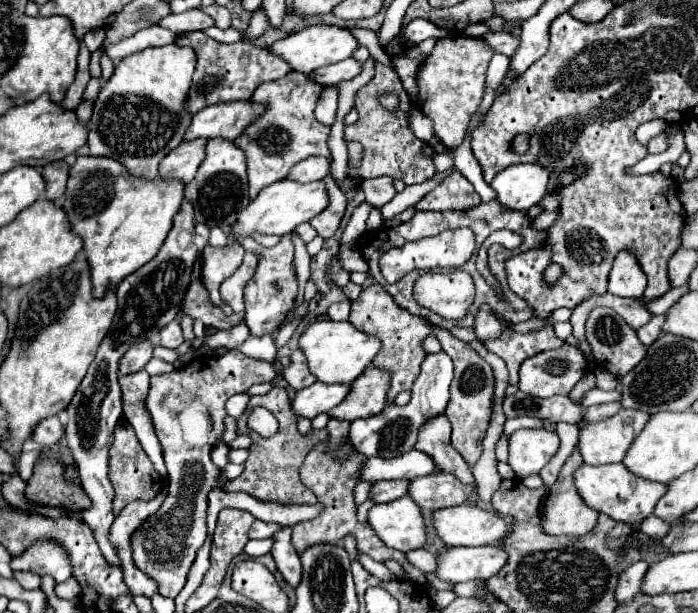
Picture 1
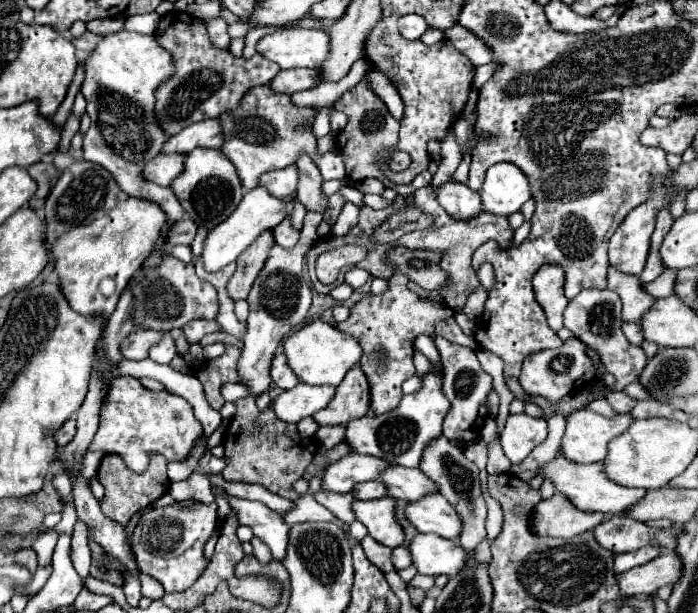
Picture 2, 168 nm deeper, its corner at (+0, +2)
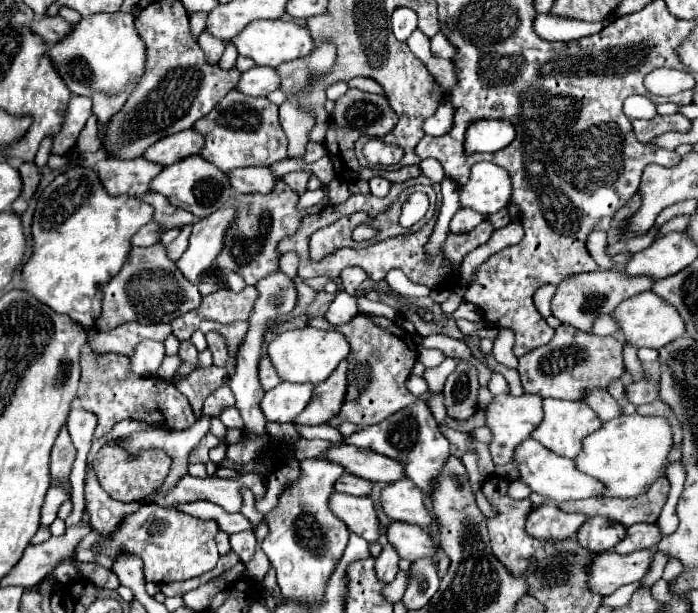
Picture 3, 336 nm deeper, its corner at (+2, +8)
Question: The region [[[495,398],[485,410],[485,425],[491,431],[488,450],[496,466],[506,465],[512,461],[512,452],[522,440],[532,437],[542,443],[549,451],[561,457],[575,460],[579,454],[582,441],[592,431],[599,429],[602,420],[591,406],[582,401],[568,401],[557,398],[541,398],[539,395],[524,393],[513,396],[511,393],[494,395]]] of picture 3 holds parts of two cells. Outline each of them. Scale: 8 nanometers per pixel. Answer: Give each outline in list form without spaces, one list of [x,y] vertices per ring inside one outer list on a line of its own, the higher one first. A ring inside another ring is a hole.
[[[511,393],[494,395],[495,398],[487,405],[485,410],[485,425],[491,431],[491,441],[488,450],[496,466],[506,465],[512,461],[512,452],[522,443],[522,440],[531,437],[536,424],[543,419],[542,398],[539,395],[524,393],[513,396]]]
[[[542,398],[542,407],[543,419],[539,424],[536,424],[535,430],[531,432],[531,437],[556,455],[572,460],[575,460],[576,455],[579,454],[583,439],[587,435],[591,435],[592,431],[599,429],[603,422],[584,400],[568,401],[557,398]]]

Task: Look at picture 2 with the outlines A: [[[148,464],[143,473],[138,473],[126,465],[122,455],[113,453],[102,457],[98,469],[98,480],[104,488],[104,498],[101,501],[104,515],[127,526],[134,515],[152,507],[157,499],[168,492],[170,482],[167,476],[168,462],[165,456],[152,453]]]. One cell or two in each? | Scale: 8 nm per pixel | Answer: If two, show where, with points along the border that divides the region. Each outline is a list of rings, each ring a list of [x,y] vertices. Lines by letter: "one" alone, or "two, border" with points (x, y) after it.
A: one

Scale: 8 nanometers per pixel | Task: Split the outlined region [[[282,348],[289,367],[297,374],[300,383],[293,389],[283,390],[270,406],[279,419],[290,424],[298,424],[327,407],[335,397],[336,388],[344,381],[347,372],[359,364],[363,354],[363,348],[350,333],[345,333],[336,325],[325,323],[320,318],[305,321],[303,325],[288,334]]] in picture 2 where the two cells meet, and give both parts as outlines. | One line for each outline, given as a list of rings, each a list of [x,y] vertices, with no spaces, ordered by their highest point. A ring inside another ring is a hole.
[[[320,318],[305,321],[303,325],[288,334],[282,348],[284,355],[287,356],[289,367],[297,374],[300,382],[334,388],[344,381],[349,370],[359,364],[363,354],[363,348],[350,333],[345,333],[336,325],[325,323]]]
[[[300,382],[293,389],[283,390],[277,399],[271,402],[275,415],[290,424],[313,416],[313,413],[324,409],[335,397],[333,386],[309,385]]]

